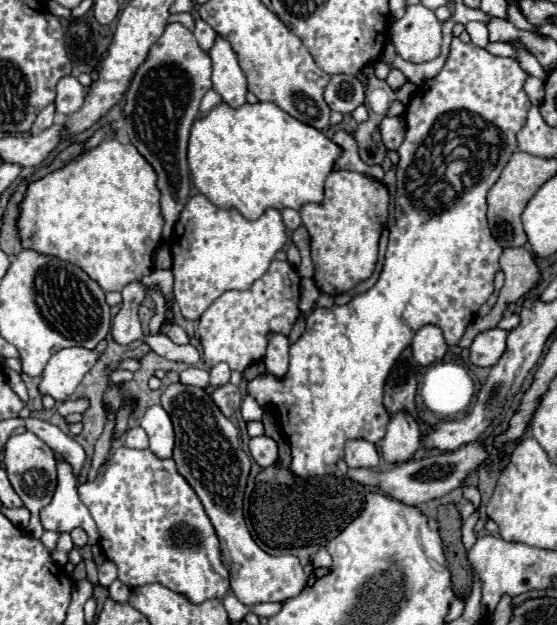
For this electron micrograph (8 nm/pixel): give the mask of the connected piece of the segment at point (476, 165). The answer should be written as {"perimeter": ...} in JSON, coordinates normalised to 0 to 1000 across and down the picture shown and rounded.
{"perimeter":[[[813,61],[810,83],[806,83],[806,93],[803,93],[795,112],[781,125],[759,131],[745,144],[745,150],[741,150],[741,157],[738,157],[738,163],[731,170],[731,179],[727,179],[731,214],[727,214],[727,224],[724,224],[724,230],[716,237],[716,262],[713,262],[713,355],[709,355],[709,362],[698,371],[698,394],[695,394],[695,403],[691,403],[695,413],[691,413],[688,432],[680,438],[680,448],[673,451],[670,461],[662,461],[652,470],[634,474],[616,490],[562,493],[558,502],[551,502],[551,525],[548,525],[544,538],[530,550],[522,550],[515,598],[497,605],[497,602],[479,595],[479,598],[465,598],[461,605],[447,608],[447,614],[443,614],[443,630],[454,634],[472,656],[490,653],[490,659],[501,666],[504,688],[519,701],[519,714],[522,714],[522,746],[519,749],[522,749],[522,755],[530,762],[555,765],[555,762],[591,762],[591,758],[601,758],[605,755],[605,739],[616,736],[616,717],[619,717],[623,704],[648,701],[648,704],[670,707],[670,710],[677,704],[684,704],[691,698],[691,685],[695,685],[695,675],[698,675],[698,666],[702,666],[695,659],[695,653],[688,650],[691,608],[695,608],[695,598],[698,598],[702,586],[716,573],[716,566],[741,544],[745,531],[756,522],[763,522],[763,518],[785,518],[795,528],[795,538],[799,538],[803,550],[813,554],[835,534],[835,525],[853,509],[860,490],[885,470],[885,445],[889,445],[889,435],[898,432],[892,416],[896,416],[901,406],[901,395],[885,384],[885,378],[878,371],[874,349],[871,349],[871,339],[874,339],[871,314],[874,314],[878,301],[892,291],[896,278],[907,269],[907,262],[917,253],[917,246],[925,243],[925,234],[928,234],[925,218],[943,202],[946,179],[953,173],[953,163],[950,163],[950,157],[946,157],[946,150],[939,144],[943,125],[946,125],[946,118],[932,109],[932,102],[925,96],[885,90],[871,77],[860,77],[853,70],[831,70],[824,61]]]}

